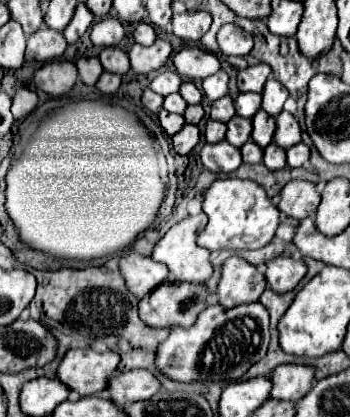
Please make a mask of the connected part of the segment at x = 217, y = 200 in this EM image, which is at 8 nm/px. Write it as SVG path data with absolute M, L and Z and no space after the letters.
M217 179L207 191L203 199L203 213L209 217L207 227L197 237L197 245L207 251L221 251L221 249L261 249L265 247L277 227L281 211L271 203L265 189L249 179Z

